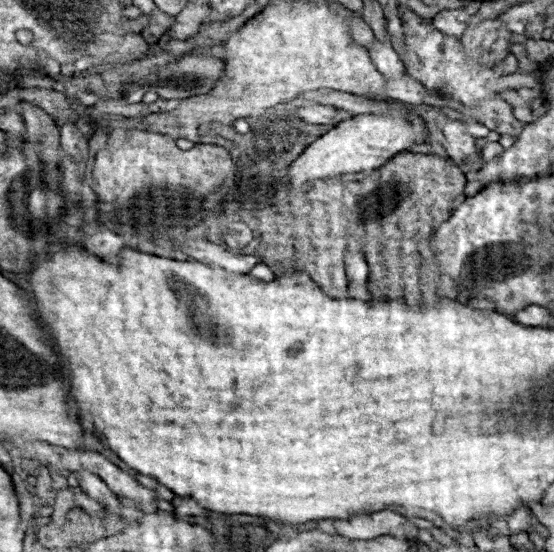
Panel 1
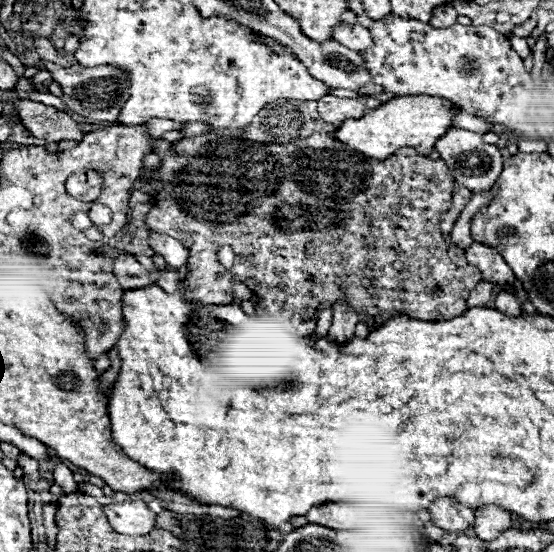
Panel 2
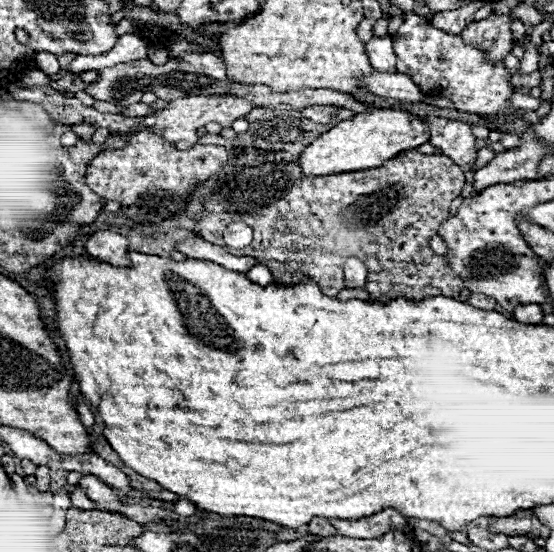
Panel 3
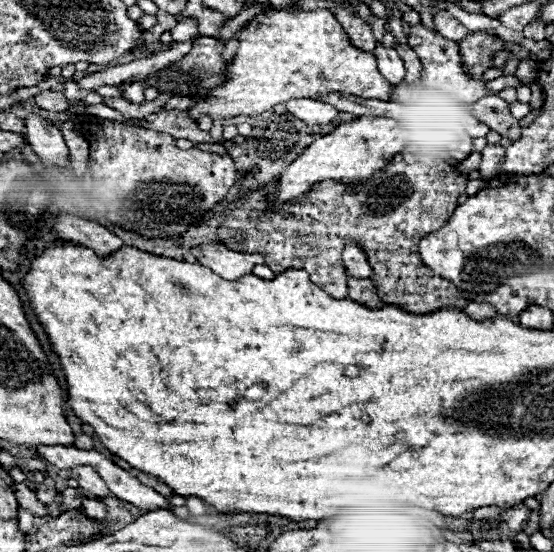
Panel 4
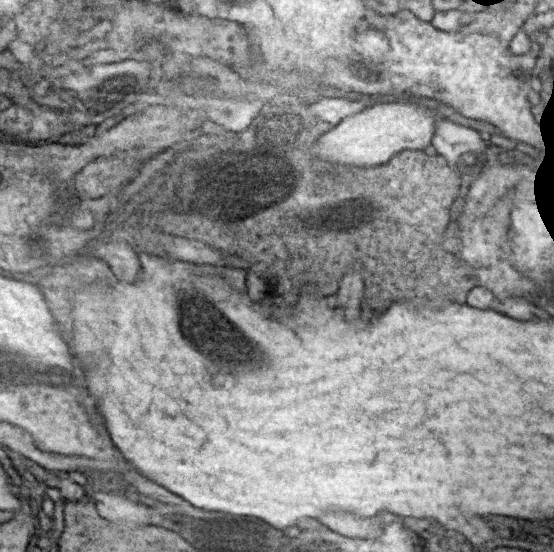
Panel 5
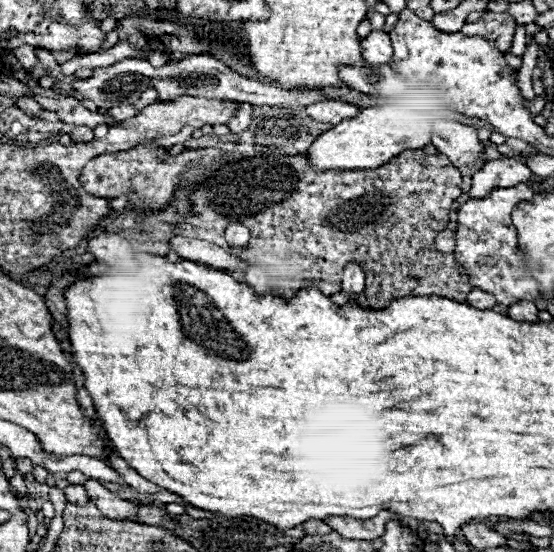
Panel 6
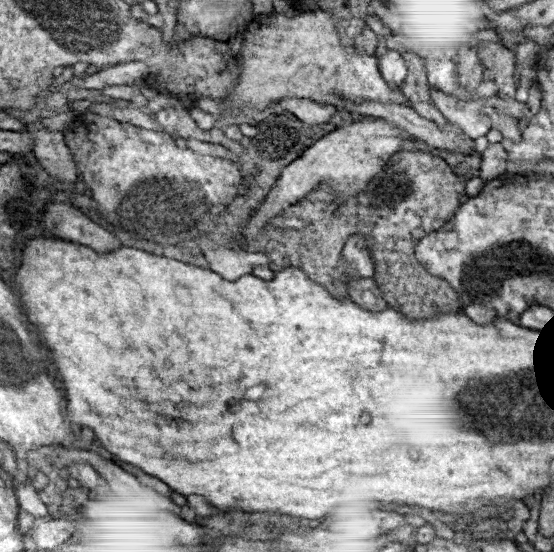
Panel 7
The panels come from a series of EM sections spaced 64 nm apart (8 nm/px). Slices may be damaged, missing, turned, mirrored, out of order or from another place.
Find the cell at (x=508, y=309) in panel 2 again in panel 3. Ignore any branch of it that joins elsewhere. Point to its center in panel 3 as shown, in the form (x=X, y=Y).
(x=531, y=314)

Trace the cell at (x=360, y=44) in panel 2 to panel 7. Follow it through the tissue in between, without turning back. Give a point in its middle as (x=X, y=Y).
(x=395, y=69)

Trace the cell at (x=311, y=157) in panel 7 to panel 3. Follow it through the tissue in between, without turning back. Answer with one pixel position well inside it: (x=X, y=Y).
(x=366, y=142)

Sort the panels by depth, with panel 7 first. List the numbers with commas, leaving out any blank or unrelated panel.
7, 4, 1, 3, 6, 5, 2

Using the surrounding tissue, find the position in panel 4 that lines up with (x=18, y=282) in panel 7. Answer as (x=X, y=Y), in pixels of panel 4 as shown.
(x=18, y=282)

